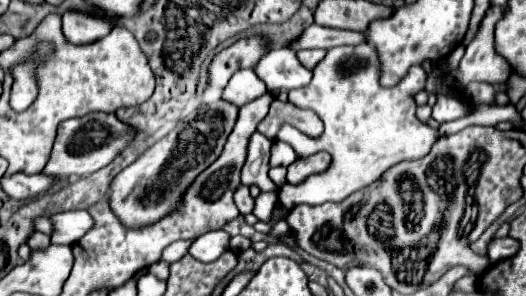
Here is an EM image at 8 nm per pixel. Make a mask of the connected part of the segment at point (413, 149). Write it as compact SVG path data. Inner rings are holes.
M362 42L356 46L336 46L328 50L326 58L314 68L314 78L308 86L290 90L288 100L298 108L314 110L322 118L326 130L314 140L292 126L282 126L278 140L288 142L298 152L298 158L324 150L332 156L332 162L328 170L312 174L306 180L308 184L284 184L278 192L282 206L291 210L298 204L318 206L324 202L340 202L346 198L346 190L356 192L378 180L390 166L428 154L440 134L416 118L414 94L424 90L424 68L412 66L406 78L394 88L382 88L378 84L378 76L380 62L370 44Z

